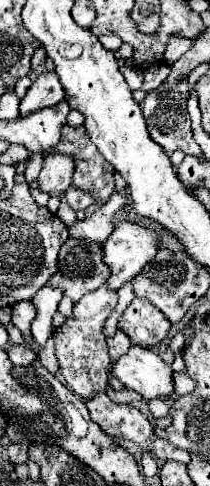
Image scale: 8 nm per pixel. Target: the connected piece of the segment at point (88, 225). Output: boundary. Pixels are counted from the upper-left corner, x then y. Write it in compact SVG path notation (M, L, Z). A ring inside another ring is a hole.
M113 193L111 199L101 205L91 217L83 219L83 221L75 221L69 227L69 235L71 237L79 237L79 239L87 239L93 243L105 243L107 237L111 235L113 227L113 215L127 203L125 193Z

